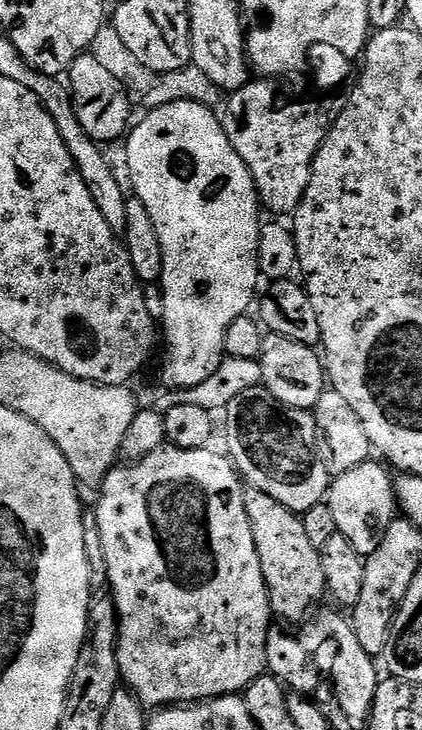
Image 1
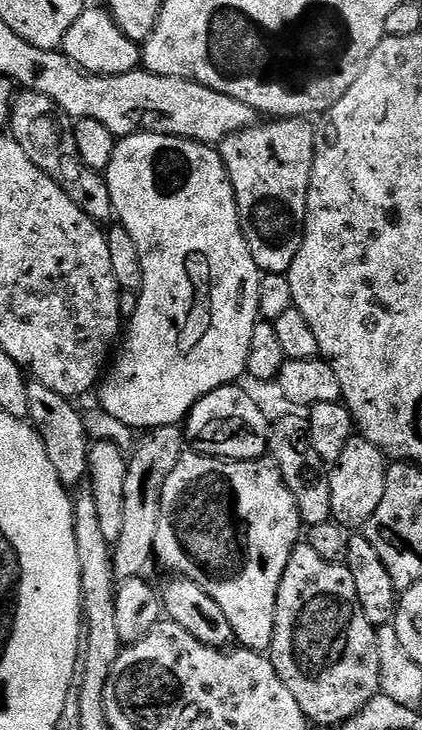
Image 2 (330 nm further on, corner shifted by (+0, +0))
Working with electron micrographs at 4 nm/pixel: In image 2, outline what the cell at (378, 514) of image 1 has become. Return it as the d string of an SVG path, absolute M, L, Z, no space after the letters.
M356 434L350 442L346 442L346 450L342 450L342 458L338 458L336 463L331 465L328 473L332 519L336 523L341 524L346 530L363 529L370 514L378 510L378 505L382 502L382 494L386 494L388 465L389 461L384 453L366 437Z

